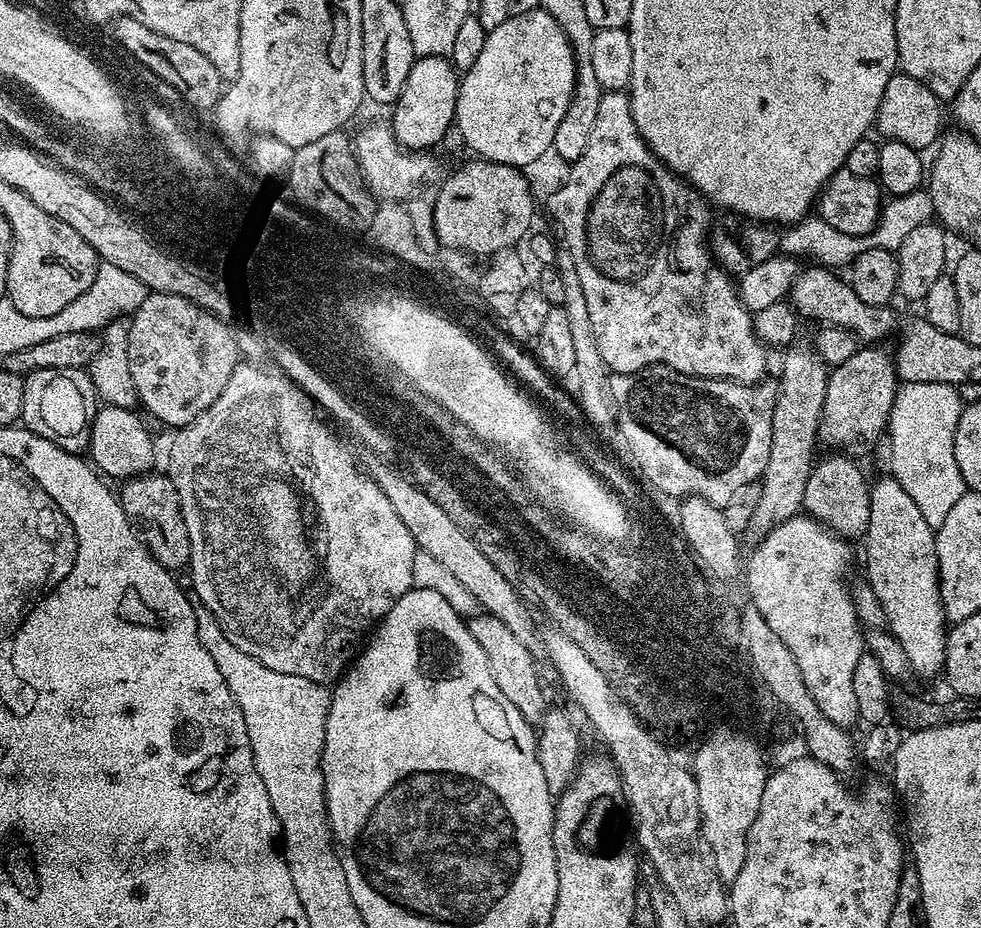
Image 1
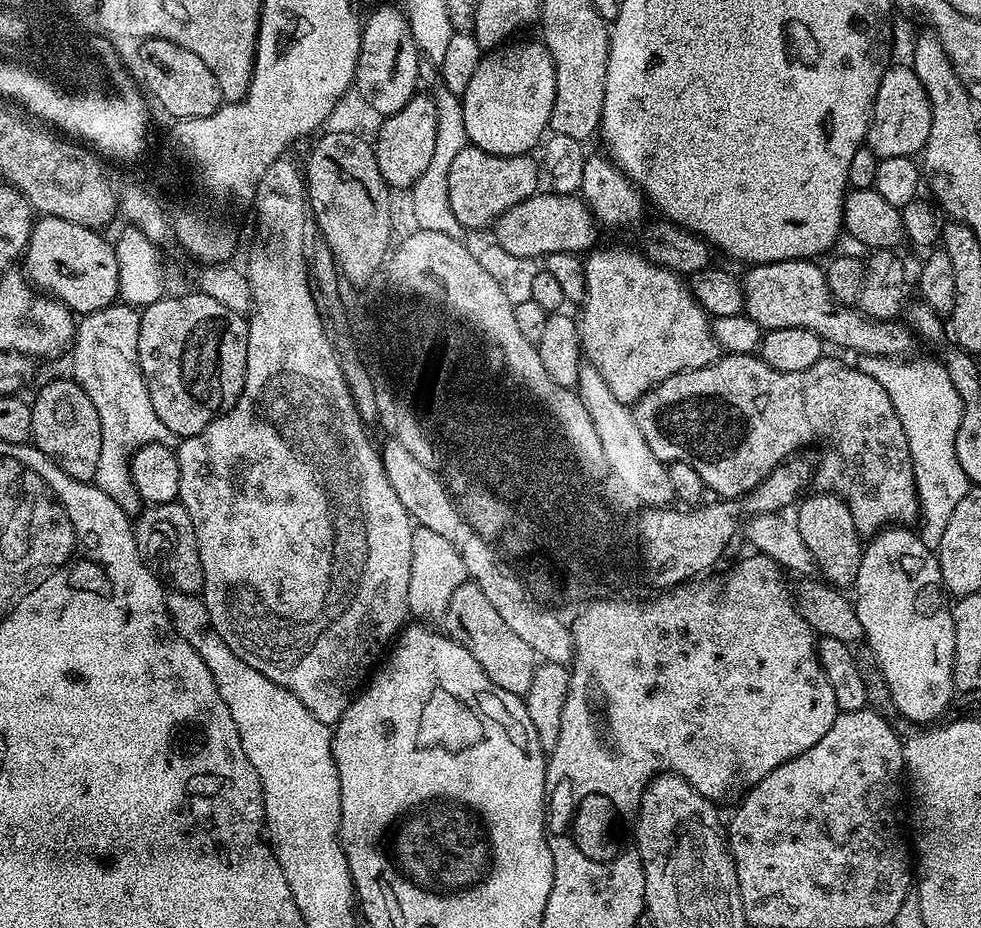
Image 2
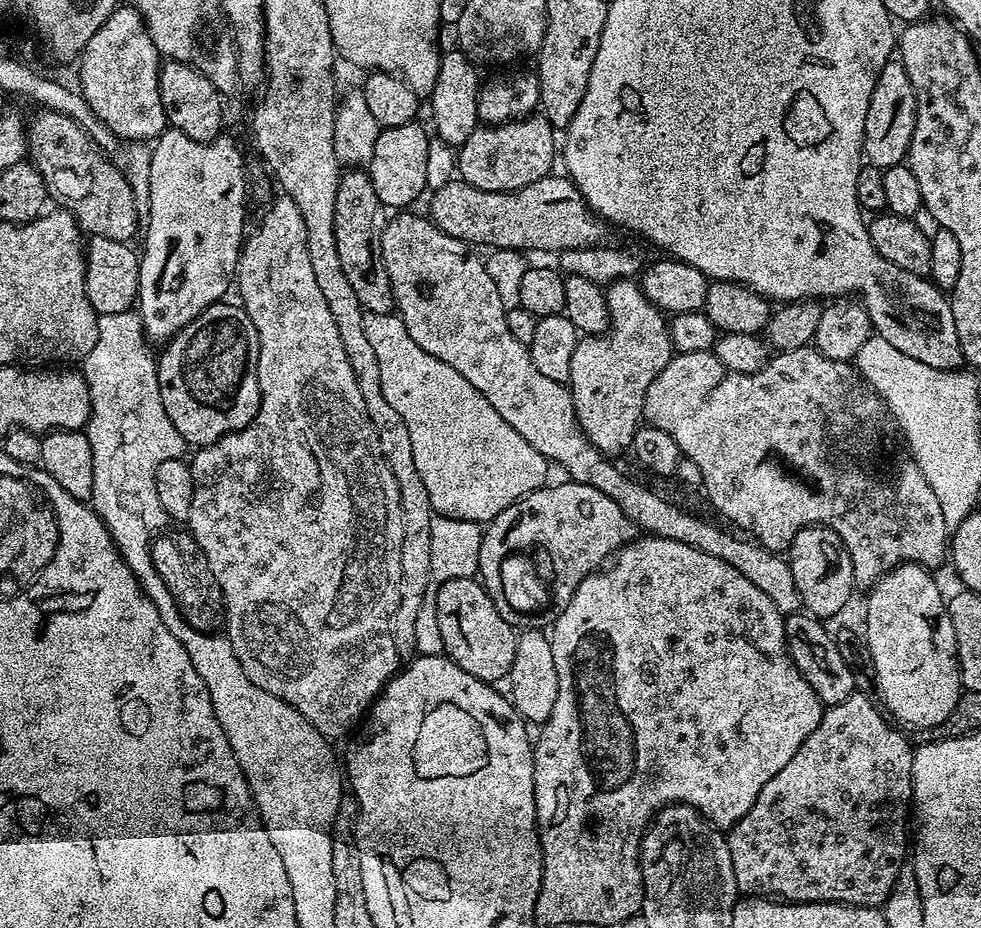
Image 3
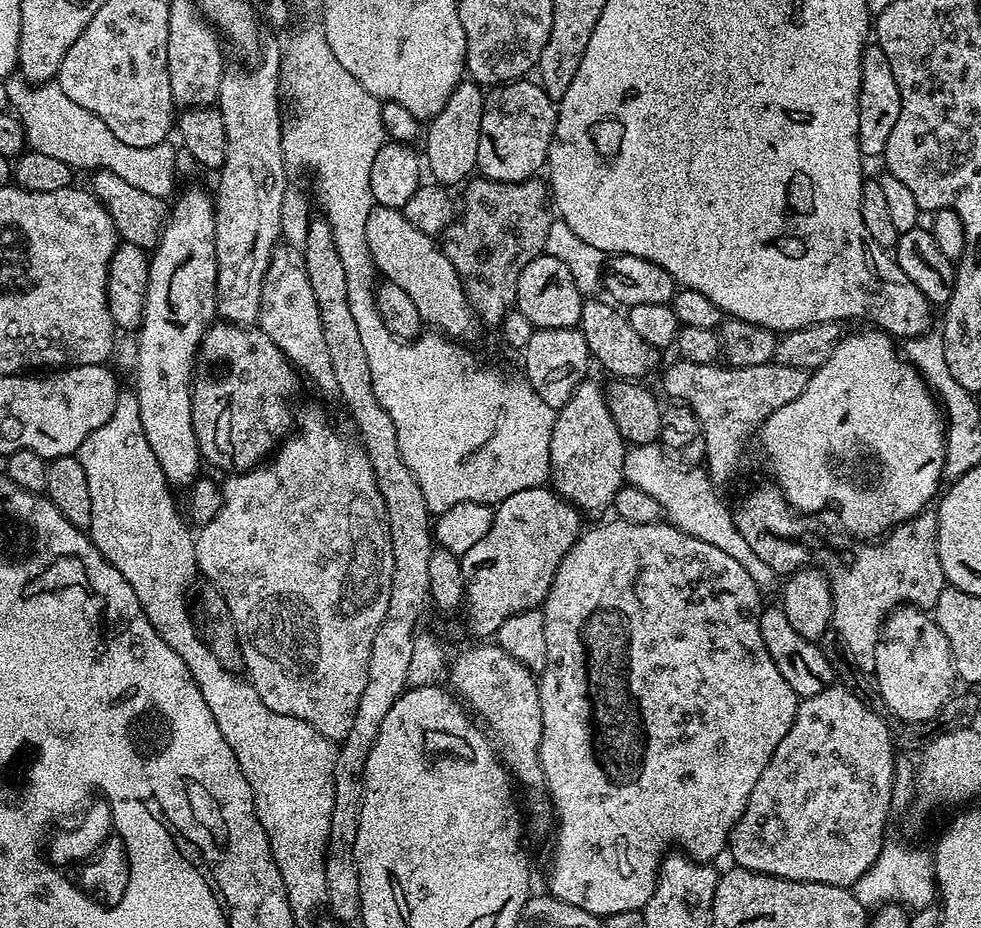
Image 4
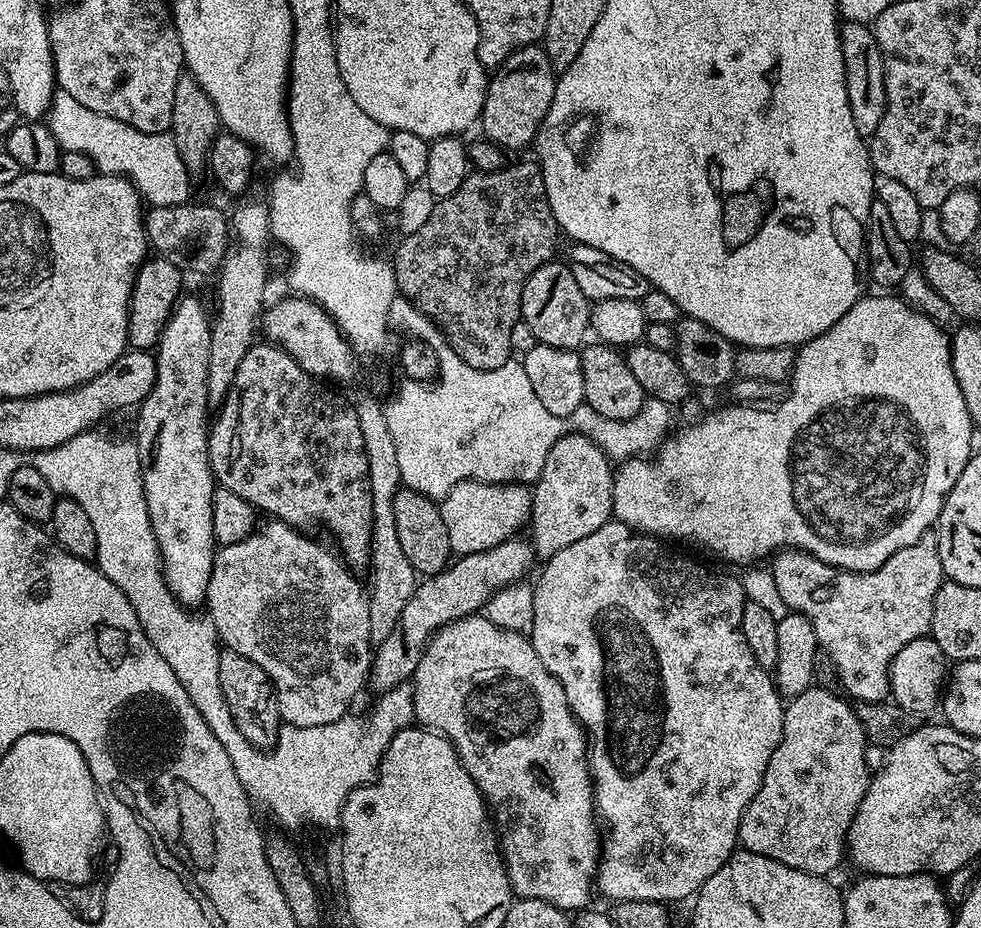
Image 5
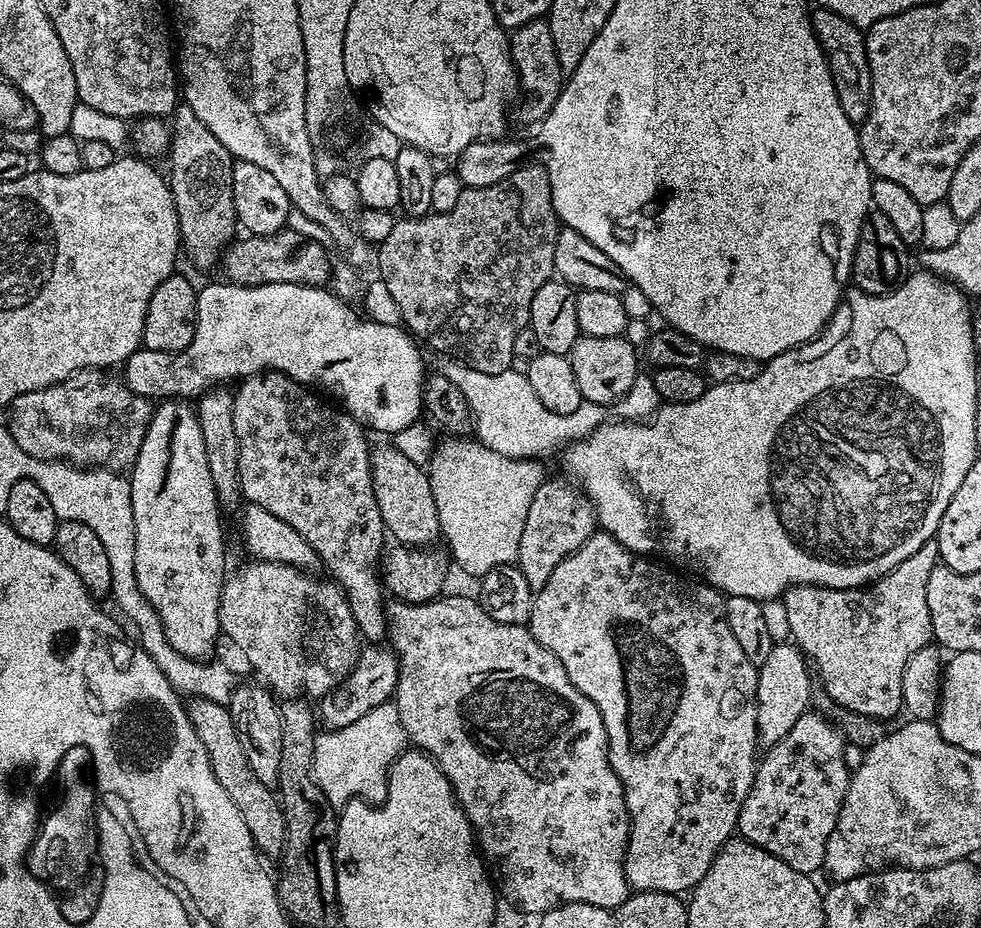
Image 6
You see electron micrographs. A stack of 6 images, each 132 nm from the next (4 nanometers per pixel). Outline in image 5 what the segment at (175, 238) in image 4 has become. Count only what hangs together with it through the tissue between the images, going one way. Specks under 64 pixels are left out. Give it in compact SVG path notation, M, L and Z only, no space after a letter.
M181 295L176 308L172 312L170 322L165 326L164 332L160 336L160 343L155 349L156 358L156 381L150 390L150 394L138 406L140 417L136 420L136 433L134 439L136 448L140 452L140 465L144 468L144 493L146 494L146 510L150 510L150 526L154 530L154 538L160 547L160 567L164 570L164 581L171 592L172 597L185 606L196 606L192 604L203 605L208 595L210 586L210 574L214 566L214 558L218 551L218 545L214 538L214 506L212 499L218 487L216 477L212 475L212 467L208 461L208 429L210 427L210 405L208 402L208 363L210 362L210 334L212 325L210 323L210 312L204 309L204 304L196 296Z

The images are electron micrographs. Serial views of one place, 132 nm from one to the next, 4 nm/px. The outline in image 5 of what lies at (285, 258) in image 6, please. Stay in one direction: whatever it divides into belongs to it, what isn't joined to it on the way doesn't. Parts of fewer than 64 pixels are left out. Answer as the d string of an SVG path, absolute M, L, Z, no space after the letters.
M189 202L182 205L149 207L144 212L144 232L148 235L151 251L159 259L170 262L185 273L215 273L223 264L230 248L229 221L218 209L211 208L208 204Z

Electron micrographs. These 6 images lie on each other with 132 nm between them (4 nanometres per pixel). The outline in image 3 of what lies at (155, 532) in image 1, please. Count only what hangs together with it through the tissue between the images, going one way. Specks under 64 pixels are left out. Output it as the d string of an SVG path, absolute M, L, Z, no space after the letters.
M161 531L153 539L154 570L158 570L162 582L166 582L166 590L170 590L170 594L180 606L180 613L188 620L190 627L196 628L199 632L211 633L223 629L226 624L224 595L218 586L218 578L214 578L214 570L210 570L206 554L200 549L191 532L168 531Z

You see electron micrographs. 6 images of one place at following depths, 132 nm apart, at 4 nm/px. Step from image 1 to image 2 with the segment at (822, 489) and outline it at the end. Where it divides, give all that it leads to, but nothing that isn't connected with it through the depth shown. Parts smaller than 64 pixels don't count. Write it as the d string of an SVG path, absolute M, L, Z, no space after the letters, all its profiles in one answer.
M816 492L811 495L805 495L799 501L798 507L795 509L797 512L794 514L794 521L807 549L816 560L819 575L828 584L844 590L847 584L849 587L856 583L862 551L862 537L854 526L854 518L850 514L848 503L845 500L830 492Z

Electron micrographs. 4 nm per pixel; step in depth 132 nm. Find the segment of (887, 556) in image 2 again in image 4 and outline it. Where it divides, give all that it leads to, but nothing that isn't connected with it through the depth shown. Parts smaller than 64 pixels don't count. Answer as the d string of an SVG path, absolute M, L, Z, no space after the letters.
M897 610L891 613L890 619L885 623L884 630L880 634L880 641L876 647L876 667L874 669L874 687L880 693L884 700L884 707L897 720L905 722L923 722L934 718L942 710L942 706L946 706L946 702L954 695L952 688L958 684L956 675L956 667L952 661L952 651L950 650L950 642L946 642L946 634L942 634L942 630L936 625L935 619L927 611L924 610Z

